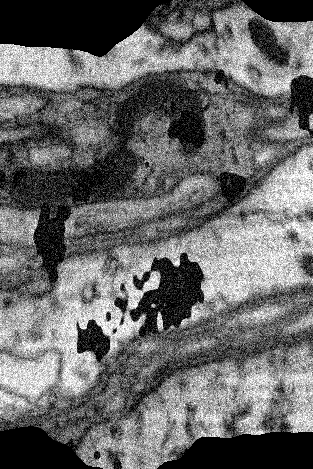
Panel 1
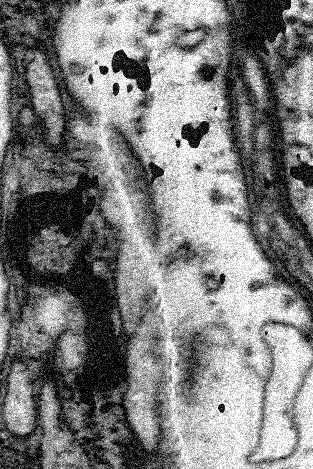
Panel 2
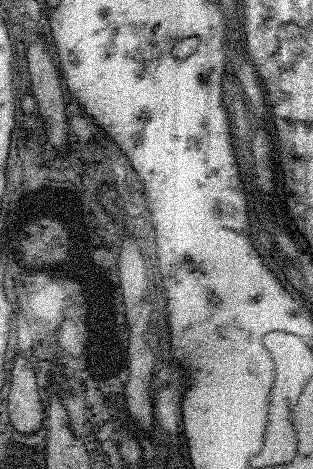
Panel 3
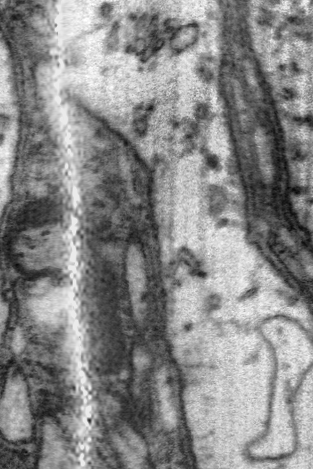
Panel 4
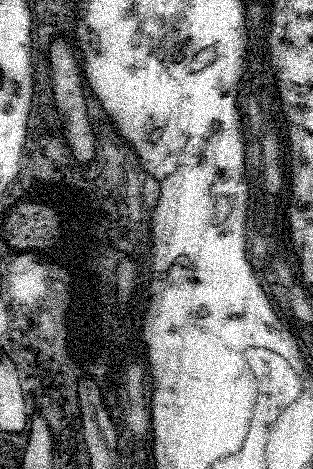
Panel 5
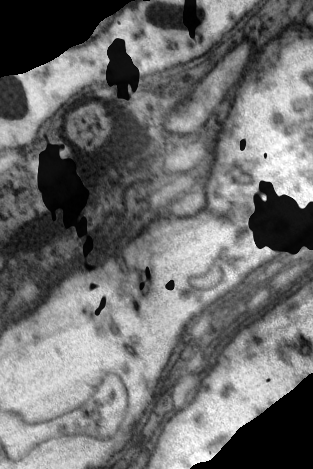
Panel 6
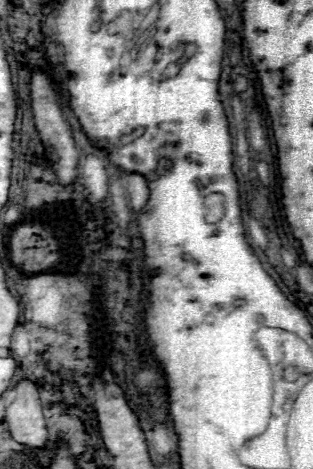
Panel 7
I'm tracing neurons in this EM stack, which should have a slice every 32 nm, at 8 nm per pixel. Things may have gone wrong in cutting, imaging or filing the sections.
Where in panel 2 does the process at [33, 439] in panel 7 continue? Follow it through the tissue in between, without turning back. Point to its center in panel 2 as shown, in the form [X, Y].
[20, 414]

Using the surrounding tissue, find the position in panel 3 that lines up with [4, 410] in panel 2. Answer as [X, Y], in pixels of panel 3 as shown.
[10, 403]

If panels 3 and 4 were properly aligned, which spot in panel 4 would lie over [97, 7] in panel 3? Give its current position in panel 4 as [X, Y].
[99, 3]

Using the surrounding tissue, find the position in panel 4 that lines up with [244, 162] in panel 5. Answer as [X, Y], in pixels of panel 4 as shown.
[234, 151]

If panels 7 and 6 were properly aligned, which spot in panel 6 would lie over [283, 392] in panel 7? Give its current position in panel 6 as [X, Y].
[73, 420]

